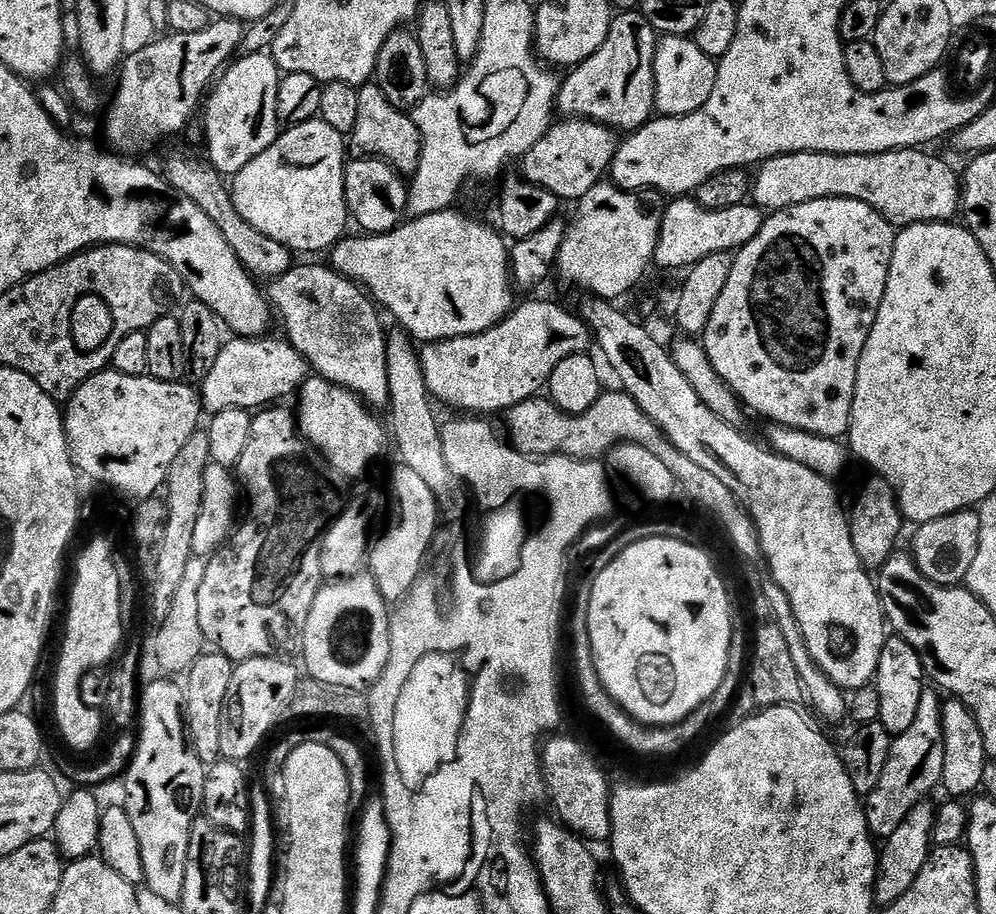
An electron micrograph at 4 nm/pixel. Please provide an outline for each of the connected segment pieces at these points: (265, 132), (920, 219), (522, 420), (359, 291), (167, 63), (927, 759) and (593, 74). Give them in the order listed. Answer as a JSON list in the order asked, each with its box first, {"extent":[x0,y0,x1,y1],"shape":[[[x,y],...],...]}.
[{"extent":[202,52,282,177],"shape":[[[263,52],[244,54],[223,69],[214,87],[207,93],[202,108],[204,136],[208,139],[206,160],[223,177],[237,176],[242,166],[254,162],[254,158],[258,158],[258,154],[262,154],[262,150],[270,147],[280,135],[282,125],[278,118],[278,86],[281,75],[271,55]]]},{"extent":[750,148,962,226],"shape":[[[903,148],[897,152],[883,152],[882,154],[858,154],[857,156],[830,156],[827,152],[791,152],[785,156],[775,156],[773,160],[765,160],[763,164],[755,169],[754,179],[750,184],[750,200],[757,208],[767,210],[769,213],[779,212],[782,208],[798,206],[802,202],[814,202],[818,198],[827,196],[837,196],[838,198],[850,198],[858,202],[866,202],[878,214],[882,214],[893,226],[907,226],[910,224],[939,224],[941,222],[952,222],[957,219],[958,213],[962,208],[962,180],[950,165],[944,160],[939,160],[936,156],[931,156],[931,151],[918,148]]]},{"extent":[508,391,692,480],"shape":[[[605,391],[580,416],[571,416],[562,412],[551,399],[533,398],[518,406],[508,409],[508,436],[512,439],[511,447],[529,458],[547,458],[549,456],[572,456],[576,460],[591,460],[603,457],[615,444],[637,444],[646,446],[650,454],[667,466],[670,474],[677,480],[682,474],[692,474],[692,462],[669,442],[668,437],[660,431],[650,417],[630,398],[627,392]]]},{"extent":[266,263,388,410],"shape":[[[297,263],[267,285],[266,295],[278,320],[288,331],[288,343],[302,354],[315,375],[350,390],[373,410],[387,405],[388,378],[384,374],[381,313],[360,285],[335,272],[331,266]]]},{"extent":[104,18,245,154],"shape":[[[216,18],[207,24],[202,30],[198,30],[198,34],[178,34],[172,32],[164,36],[161,40],[156,40],[153,44],[148,44],[145,48],[140,48],[137,52],[129,51],[125,55],[119,69],[120,85],[116,88],[116,97],[112,100],[112,105],[108,108],[108,121],[104,124],[104,132],[108,135],[108,140],[113,144],[111,147],[120,154],[132,154],[128,152],[144,152],[147,148],[155,146],[159,140],[164,140],[167,136],[176,136],[188,123],[192,120],[192,115],[197,115],[198,109],[201,107],[202,101],[205,99],[206,93],[209,91],[210,85],[217,79],[218,73],[240,52],[240,43],[244,37],[245,25],[239,20],[229,20],[227,18]]]},{"extent":[863,690,942,838],"shape":[[[925,690],[918,702],[918,715],[914,717],[913,724],[901,736],[893,739],[886,758],[886,770],[882,770],[882,778],[878,778],[878,786],[874,786],[872,793],[863,801],[866,822],[868,823],[868,829],[872,831],[873,837],[886,838],[890,834],[894,834],[894,830],[898,830],[898,826],[902,824],[906,814],[910,814],[910,810],[914,810],[914,806],[925,803],[929,799],[928,795],[935,788],[938,788],[942,778],[941,703],[942,696],[939,691]]]},{"extent":[556,12,658,134],"shape":[[[617,12],[610,22],[610,34],[606,34],[606,42],[590,54],[581,64],[567,73],[568,77],[560,80],[560,93],[556,96],[556,107],[565,117],[577,120],[592,120],[596,124],[604,124],[620,134],[631,134],[649,120],[656,112],[654,98],[654,54],[658,43],[657,30],[646,20],[643,14],[635,12]]]}]

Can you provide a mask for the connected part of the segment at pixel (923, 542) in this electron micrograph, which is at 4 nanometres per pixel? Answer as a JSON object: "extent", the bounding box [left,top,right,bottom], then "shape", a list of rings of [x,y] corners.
{"extent":[910,511,979,588],"shape":[[[979,511],[946,514],[946,518],[934,518],[934,522],[921,524],[915,531],[916,537],[912,540],[910,555],[920,573],[930,578],[930,582],[947,588],[963,585],[970,574],[970,566],[974,566],[974,558],[978,558]]]}

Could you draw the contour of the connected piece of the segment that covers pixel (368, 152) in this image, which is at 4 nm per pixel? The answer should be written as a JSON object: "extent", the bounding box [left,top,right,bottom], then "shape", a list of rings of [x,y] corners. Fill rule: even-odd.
{"extent":[350,82,422,178],"shape":[[[375,82],[358,91],[358,120],[350,135],[350,152],[357,160],[381,160],[405,178],[416,175],[422,154],[418,126],[405,109],[395,108]]]}

